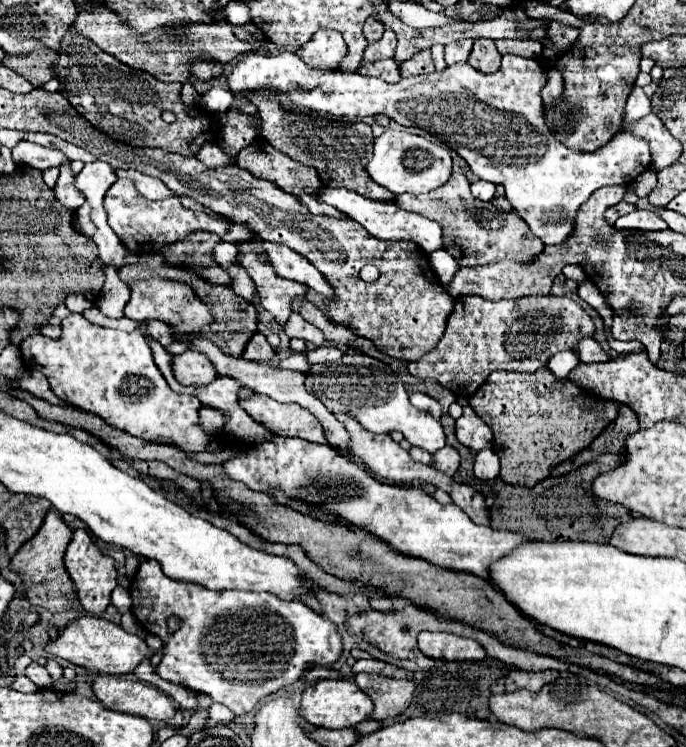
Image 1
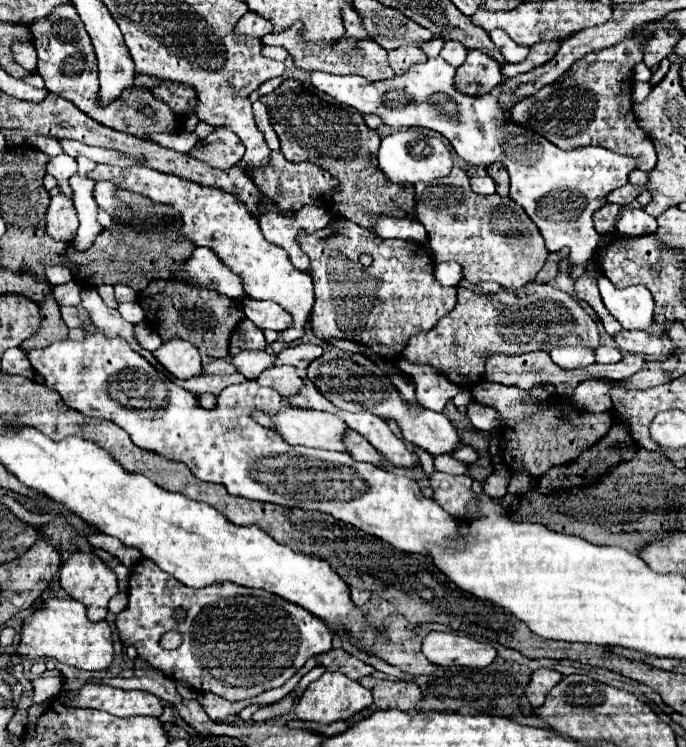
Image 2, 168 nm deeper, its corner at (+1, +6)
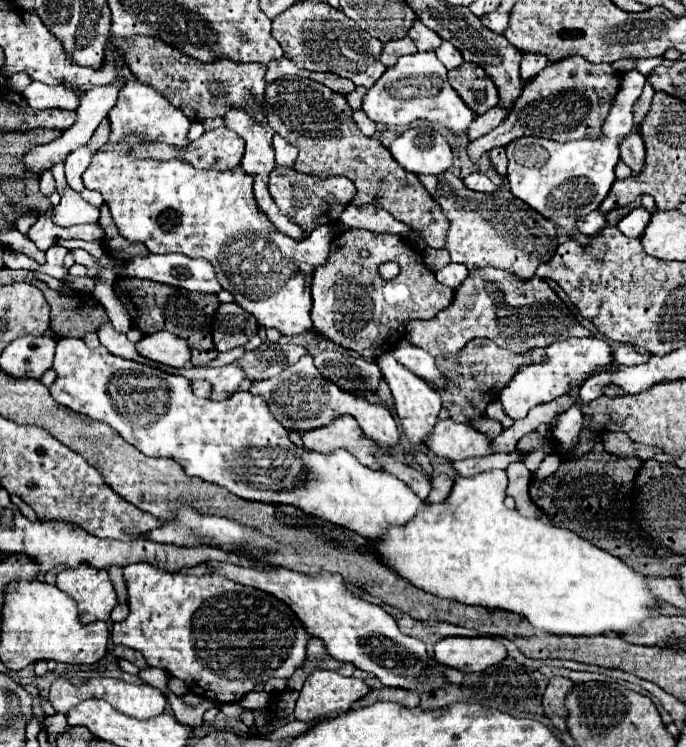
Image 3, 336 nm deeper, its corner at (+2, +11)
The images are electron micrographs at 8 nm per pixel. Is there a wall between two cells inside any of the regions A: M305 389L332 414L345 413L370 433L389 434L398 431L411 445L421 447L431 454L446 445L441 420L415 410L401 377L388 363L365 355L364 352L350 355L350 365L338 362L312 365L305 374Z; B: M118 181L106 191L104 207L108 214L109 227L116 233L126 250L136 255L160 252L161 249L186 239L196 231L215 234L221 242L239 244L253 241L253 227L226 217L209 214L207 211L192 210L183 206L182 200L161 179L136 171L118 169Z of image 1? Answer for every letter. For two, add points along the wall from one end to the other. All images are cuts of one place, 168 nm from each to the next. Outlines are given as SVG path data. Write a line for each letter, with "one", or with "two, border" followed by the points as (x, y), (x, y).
A: one
B: two, border (119, 178), (129, 178), (135, 188), (149, 200), (160, 200), (168, 195), (175, 194)

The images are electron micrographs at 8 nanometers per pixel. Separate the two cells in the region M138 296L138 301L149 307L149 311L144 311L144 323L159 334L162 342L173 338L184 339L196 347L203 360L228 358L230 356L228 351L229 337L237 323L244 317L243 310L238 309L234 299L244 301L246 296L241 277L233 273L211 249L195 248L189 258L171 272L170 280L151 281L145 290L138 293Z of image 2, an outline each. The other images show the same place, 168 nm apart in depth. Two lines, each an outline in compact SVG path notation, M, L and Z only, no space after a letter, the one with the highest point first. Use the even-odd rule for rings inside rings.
M205 247L195 248L189 258L171 272L171 279L196 288L217 291L231 299L244 301L246 298L241 277Z
M172 279L151 281L138 296L138 301L149 307L149 311L144 311L144 323L159 334L162 342L173 338L184 339L196 347L203 360L230 356L229 337L244 317L243 310L238 309L234 299Z

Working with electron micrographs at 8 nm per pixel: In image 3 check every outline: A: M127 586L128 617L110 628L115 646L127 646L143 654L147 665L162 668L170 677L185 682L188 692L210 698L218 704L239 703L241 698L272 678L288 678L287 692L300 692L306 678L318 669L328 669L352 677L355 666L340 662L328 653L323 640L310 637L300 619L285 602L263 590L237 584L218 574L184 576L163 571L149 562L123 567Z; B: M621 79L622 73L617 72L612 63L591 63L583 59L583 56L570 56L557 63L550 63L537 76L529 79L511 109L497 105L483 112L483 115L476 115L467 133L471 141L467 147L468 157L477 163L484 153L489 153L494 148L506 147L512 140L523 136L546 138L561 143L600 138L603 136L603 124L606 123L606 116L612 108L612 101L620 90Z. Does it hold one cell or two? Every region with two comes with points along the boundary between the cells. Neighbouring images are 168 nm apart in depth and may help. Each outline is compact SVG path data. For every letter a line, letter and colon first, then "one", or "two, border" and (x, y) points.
A: two, border (311, 637), (306, 644), (304, 661), (288, 679)
B: two, border (509, 109), (500, 123), (471, 141)

